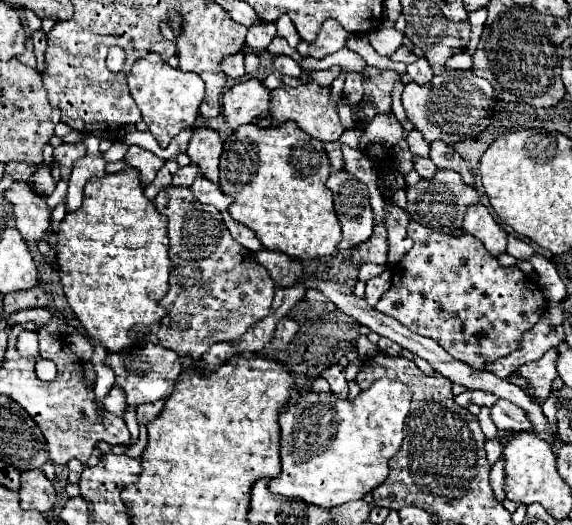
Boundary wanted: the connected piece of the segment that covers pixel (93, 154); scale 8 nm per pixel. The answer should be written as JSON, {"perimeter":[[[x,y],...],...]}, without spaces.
{"perimeter":[[[84,135],[84,145],[88,149],[86,157],[78,159],[74,163],[70,181],[68,181],[68,195],[66,195],[66,209],[76,211],[82,205],[82,189],[88,183],[88,179],[104,177],[106,161],[100,157],[100,139],[96,135]]]}

